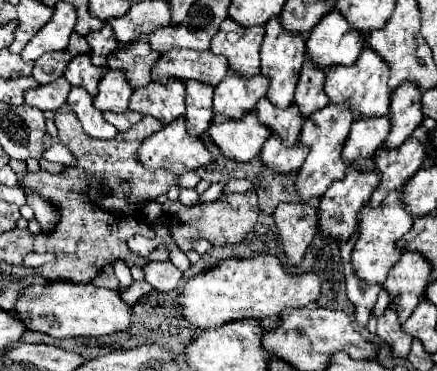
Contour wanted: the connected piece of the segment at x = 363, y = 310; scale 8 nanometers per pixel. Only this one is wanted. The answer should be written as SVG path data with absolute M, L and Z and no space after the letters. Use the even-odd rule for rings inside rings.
M351 240L347 242L339 242L339 248L341 248L341 260L343 260L343 266L345 266L345 278L347 278L347 298L349 302L355 306L355 322L357 326L365 328L367 322L369 322L369 316L371 316L371 310L373 310L373 304L377 302L377 294L379 294L379 286L367 286L363 284L353 268L351 268Z

